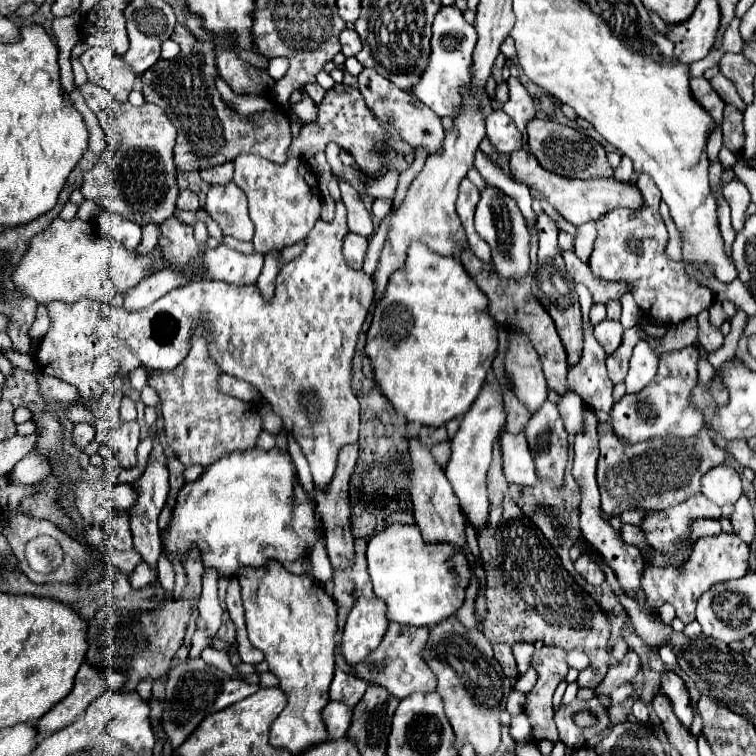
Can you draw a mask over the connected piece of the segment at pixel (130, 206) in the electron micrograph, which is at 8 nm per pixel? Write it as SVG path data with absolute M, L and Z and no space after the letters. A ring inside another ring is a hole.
M85 83L79 87L79 91L105 131L107 153L111 153L113 149L113 155L121 155L119 165L109 165L105 157L101 157L97 165L83 175L83 197L95 201L107 211L137 221L139 225L163 223L165 219L169 219L175 211L179 187L175 181L175 165L171 161L177 131L167 113L151 103L145 103L143 107L133 107L131 103L113 101L111 109L103 117L103 113L99 113L99 89L93 83Z

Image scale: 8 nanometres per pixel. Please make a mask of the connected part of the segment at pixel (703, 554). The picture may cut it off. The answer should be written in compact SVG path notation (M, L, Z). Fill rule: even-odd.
M721 533L719 537L697 541L691 553L691 559L685 563L681 571L674 567L649 566L645 568L645 573L641 577L641 589L653 609L659 609L663 603L671 603L677 611L677 619L681 619L683 623L691 623L695 621L697 599L711 585L729 581L729 579L739 579L747 573L747 569L749 569L749 545L743 543L737 535ZM679 613L691 614L683 614L683 617L679 617Z

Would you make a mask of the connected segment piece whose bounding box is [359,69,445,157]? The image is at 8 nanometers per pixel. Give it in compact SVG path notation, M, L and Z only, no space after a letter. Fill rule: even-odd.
M363 69L361 71L361 75L359 75L359 91L361 91L367 107L375 115L375 119L381 121L381 123L393 125L395 131L413 149L423 149L427 153L427 157L437 155L437 153L443 151L445 129L441 125L441 119L435 117L435 113L431 113L431 109L427 109L427 105L423 105L421 101L415 101L415 97L411 97L407 91L399 89L395 83L391 83L389 79L385 79L379 73L375 73L375 69Z

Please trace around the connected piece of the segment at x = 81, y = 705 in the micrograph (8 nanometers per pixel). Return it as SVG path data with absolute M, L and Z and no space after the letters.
M83 663L77 677L75 677L75 687L73 691L59 701L49 713L45 713L43 719L39 719L37 729L43 733L53 733L57 729L63 729L71 725L79 715L85 713L87 705L97 699L103 691L107 689L121 689L125 675L119 671L99 671L93 669L91 665Z

